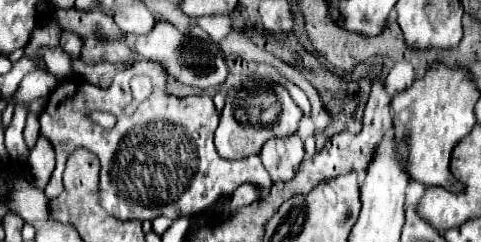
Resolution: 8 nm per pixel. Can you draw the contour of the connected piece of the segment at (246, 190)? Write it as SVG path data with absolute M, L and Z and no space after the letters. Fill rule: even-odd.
M242 185L242 187L232 195L232 201L230 201L230 213L234 215L240 207L250 205L252 201L256 201L256 189L254 189L252 185Z

